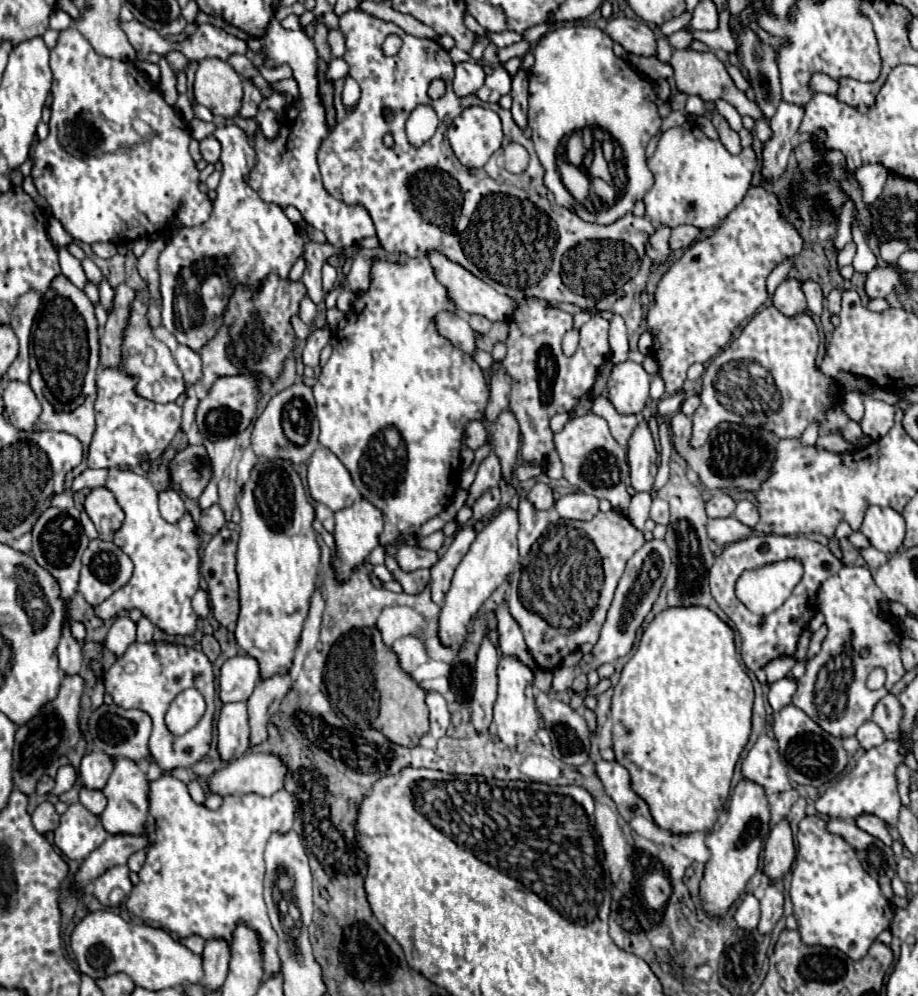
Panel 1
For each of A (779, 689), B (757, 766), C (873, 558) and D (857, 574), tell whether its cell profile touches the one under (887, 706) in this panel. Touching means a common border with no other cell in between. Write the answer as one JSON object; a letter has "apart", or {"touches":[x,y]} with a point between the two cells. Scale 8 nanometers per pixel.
{"A":"apart","B":"apart","C":"apart","D":{"touches":[876,703]}}

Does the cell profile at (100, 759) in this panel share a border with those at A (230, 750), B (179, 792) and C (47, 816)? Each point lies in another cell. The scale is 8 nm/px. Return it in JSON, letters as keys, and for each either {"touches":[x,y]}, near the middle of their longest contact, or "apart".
{"A":"apart","B":"apart","C":"apart"}

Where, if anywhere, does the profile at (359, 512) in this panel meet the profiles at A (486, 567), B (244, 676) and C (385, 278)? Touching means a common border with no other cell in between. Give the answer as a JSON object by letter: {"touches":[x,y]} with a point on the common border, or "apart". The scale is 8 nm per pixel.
{"A":"apart","B":"apart","C":{"touches":[380,512]}}

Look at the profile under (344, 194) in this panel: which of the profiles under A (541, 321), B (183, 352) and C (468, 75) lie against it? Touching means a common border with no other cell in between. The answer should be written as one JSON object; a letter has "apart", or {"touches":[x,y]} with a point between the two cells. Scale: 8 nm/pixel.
{"A":{"touches":[537,297]},"B":"apart","C":{"touches":[452,87]}}

